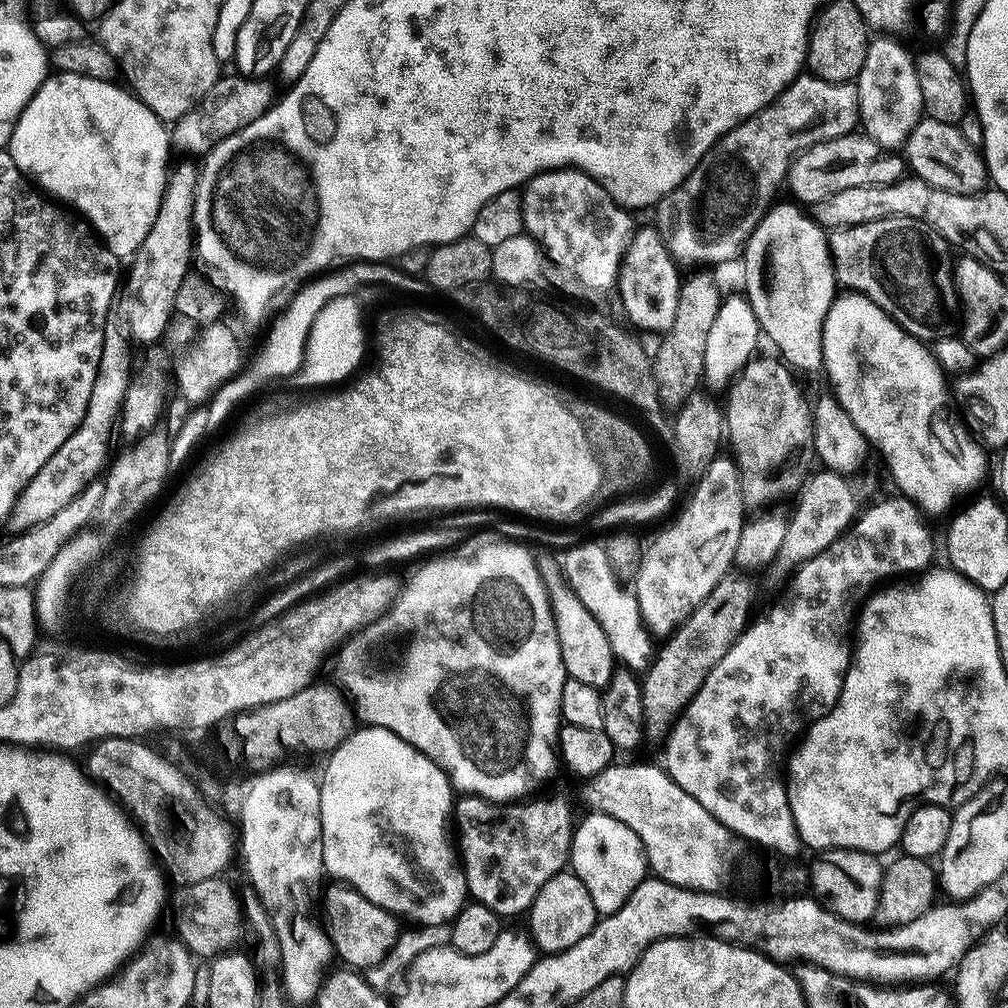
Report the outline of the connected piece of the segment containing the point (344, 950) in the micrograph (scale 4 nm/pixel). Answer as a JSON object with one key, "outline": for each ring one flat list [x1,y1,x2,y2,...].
{"outline":[[332,886,324,896,324,912,328,915,326,919,326,931,328,939,332,942,333,953,345,960,347,967,352,970,371,970,384,961,390,954,396,940,399,939,402,925,397,917,384,908,379,908,374,902,370,902,355,888,347,886]]}

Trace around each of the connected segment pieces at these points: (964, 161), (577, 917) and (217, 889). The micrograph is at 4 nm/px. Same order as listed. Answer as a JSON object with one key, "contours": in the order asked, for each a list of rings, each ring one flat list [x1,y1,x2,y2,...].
{"contours":[[[922,118,914,126,904,152,911,175,925,180,930,186,961,192,967,196,989,187,988,167,984,165,981,149,971,144,955,124]],[[565,870,554,874,554,878,550,878,550,882,538,890,526,919,532,927,530,939,533,945,541,953,551,954,574,946,574,942,582,942,582,938,586,938,586,934,590,934,596,925,598,913,590,898,590,890,586,890,575,872]],[[220,876,214,878,206,878,202,882,194,882,187,885,183,889,184,900,180,900,176,904,176,932,185,948,192,953,193,957,208,956,207,958,215,958,225,952,231,952,237,947,236,944,243,934,244,928,246,932,246,917,242,907,241,897,236,896,236,892,232,889,232,884,228,880,224,880]]]}

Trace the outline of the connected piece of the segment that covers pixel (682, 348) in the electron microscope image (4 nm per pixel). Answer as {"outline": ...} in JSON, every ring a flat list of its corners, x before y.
{"outline":[[700,270,697,276,692,276,680,285,680,301,678,310,674,314,674,326,670,326,668,332,663,333,660,349,654,352,652,372,656,376,656,392,661,405,669,404,673,410,683,406,690,397,701,387,704,374,704,359,706,358,706,334,710,334,710,326,714,326,714,318,718,314,722,303,722,295,716,289,716,284,707,276,707,271]]}

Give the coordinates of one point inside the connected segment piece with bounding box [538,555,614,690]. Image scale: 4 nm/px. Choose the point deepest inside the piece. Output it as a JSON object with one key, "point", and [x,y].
{"point":[587,652]}

